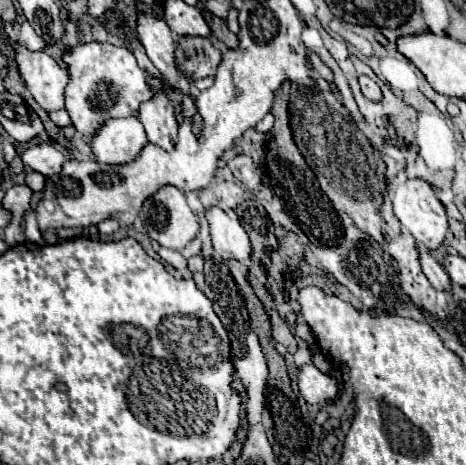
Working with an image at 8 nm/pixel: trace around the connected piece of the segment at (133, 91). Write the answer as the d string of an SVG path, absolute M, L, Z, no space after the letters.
M82 43L82 45L70 47L68 51L64 51L62 61L66 63L68 77L70 77L70 81L66 85L66 111L72 119L72 125L76 127L76 131L80 131L86 139L90 139L100 129L104 119L136 115L138 105L152 97L152 89L148 89L148 85L146 85L146 73L136 65L132 51L128 51L126 47L116 47L116 45L108 45L108 43Z

